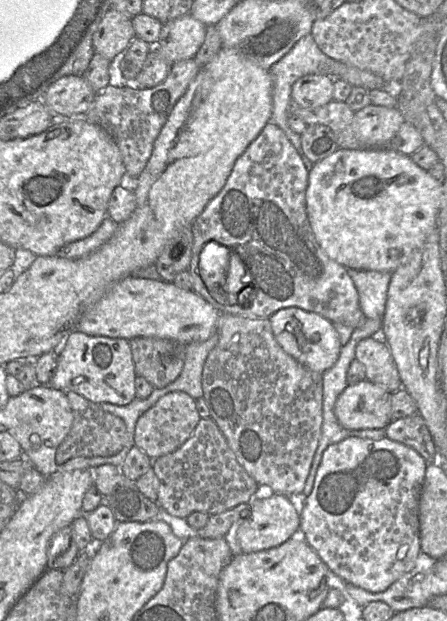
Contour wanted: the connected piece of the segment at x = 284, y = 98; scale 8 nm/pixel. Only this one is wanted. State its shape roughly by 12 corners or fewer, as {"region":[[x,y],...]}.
{"region":[[311,33],[271,66],[271,122],[283,130],[306,168],[301,135],[288,122],[294,82],[307,74],[333,76],[336,60]]}

